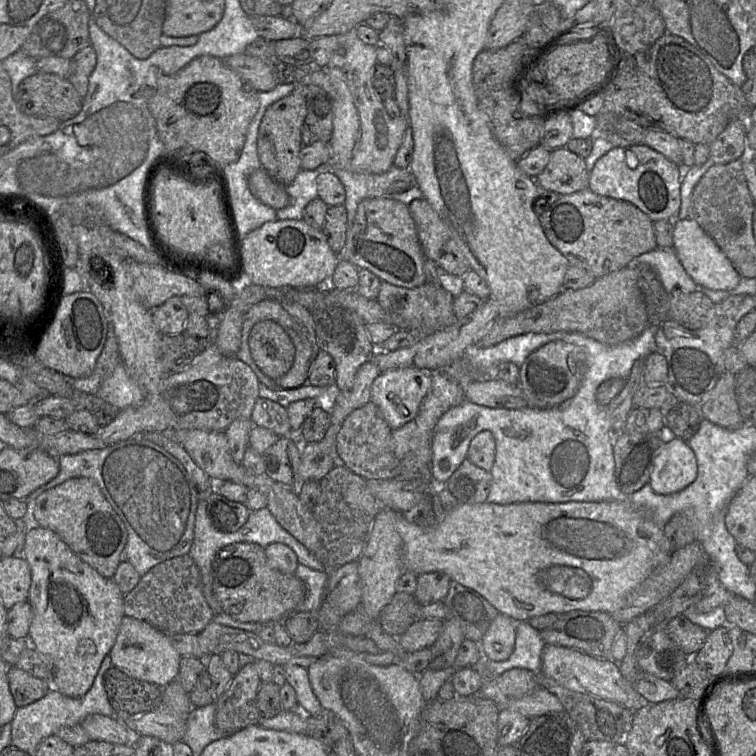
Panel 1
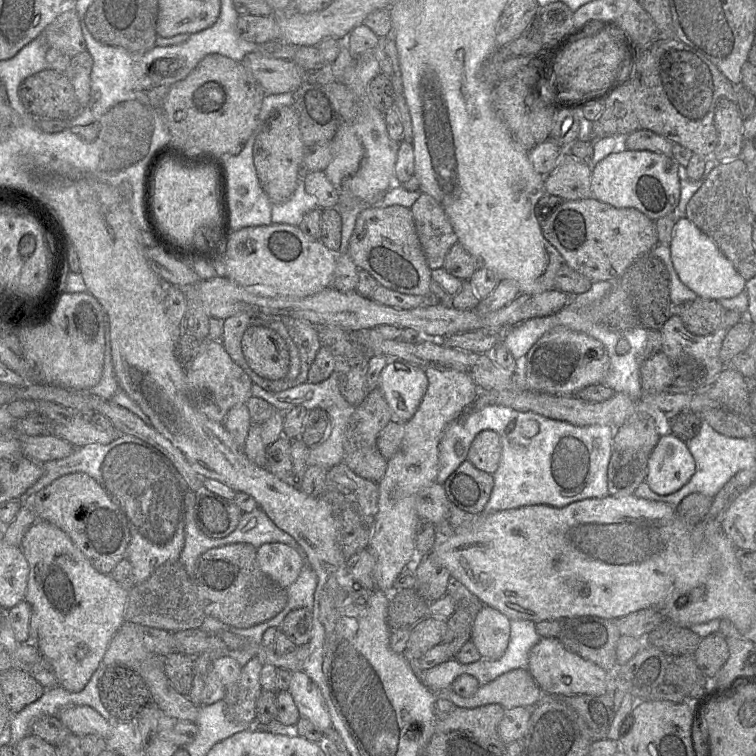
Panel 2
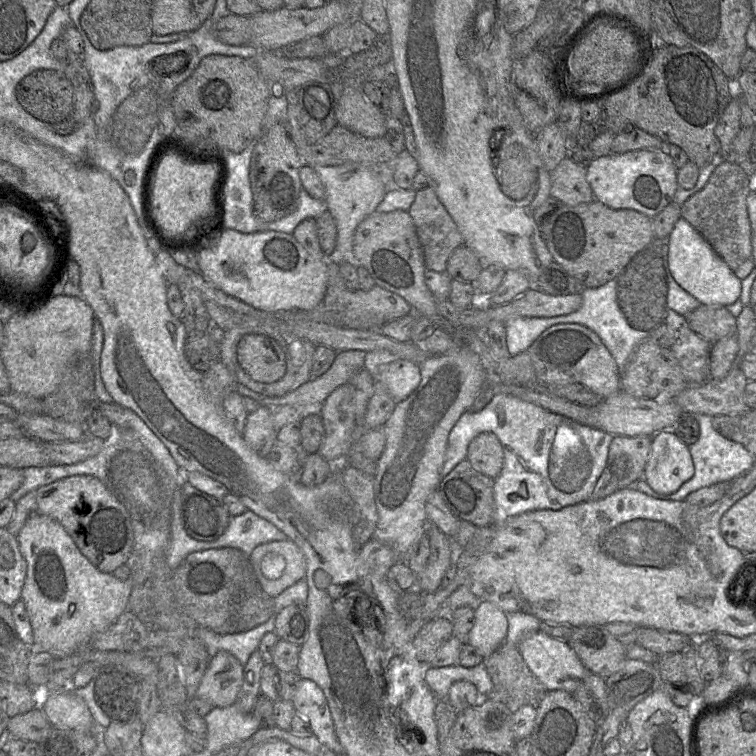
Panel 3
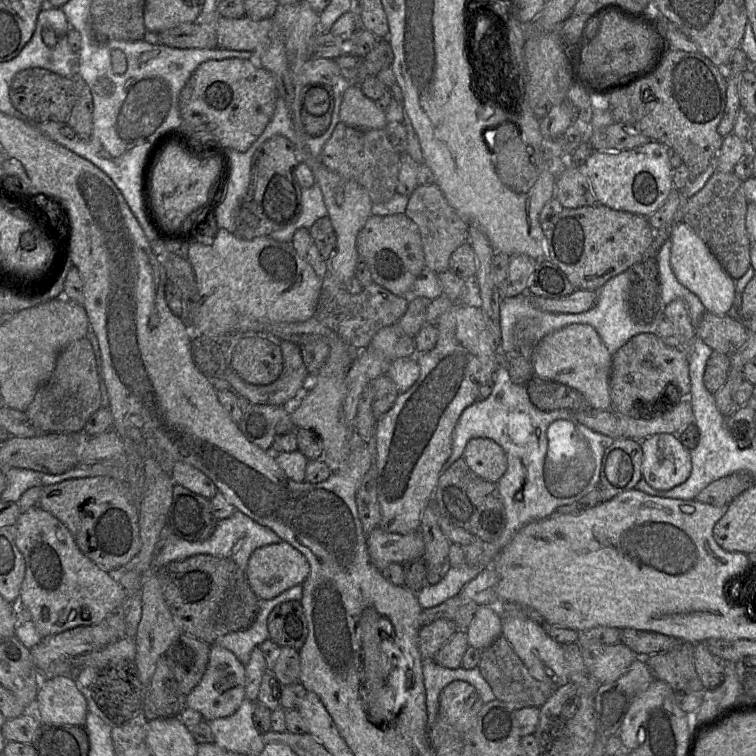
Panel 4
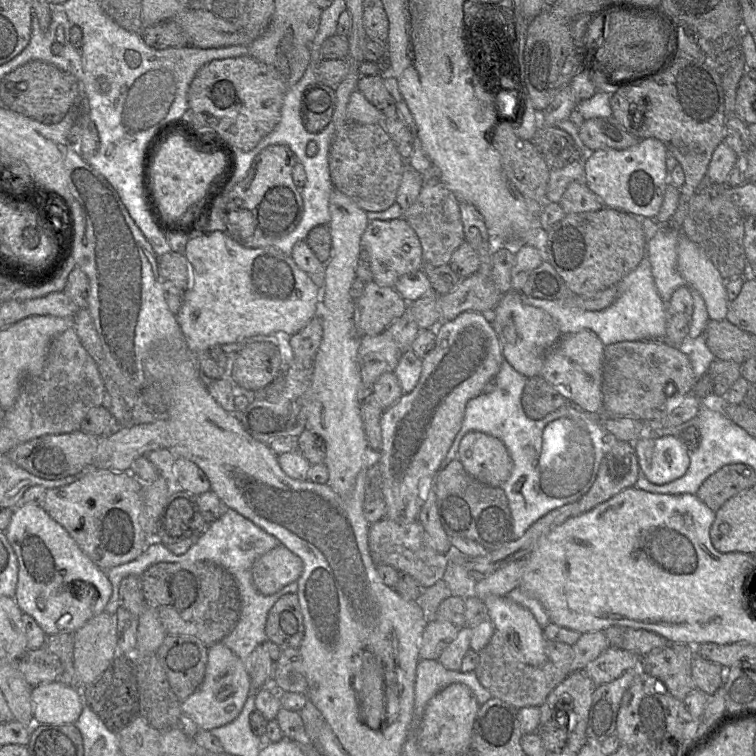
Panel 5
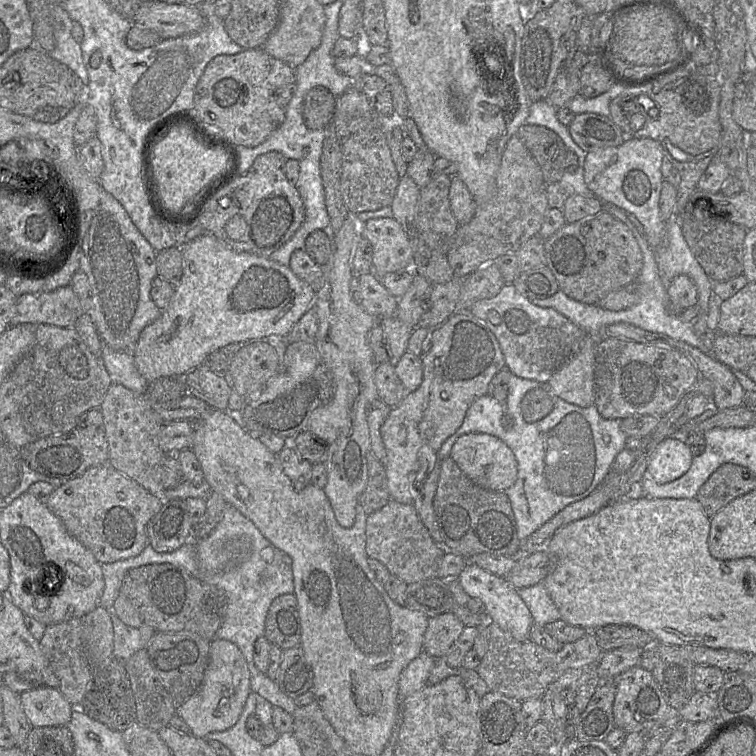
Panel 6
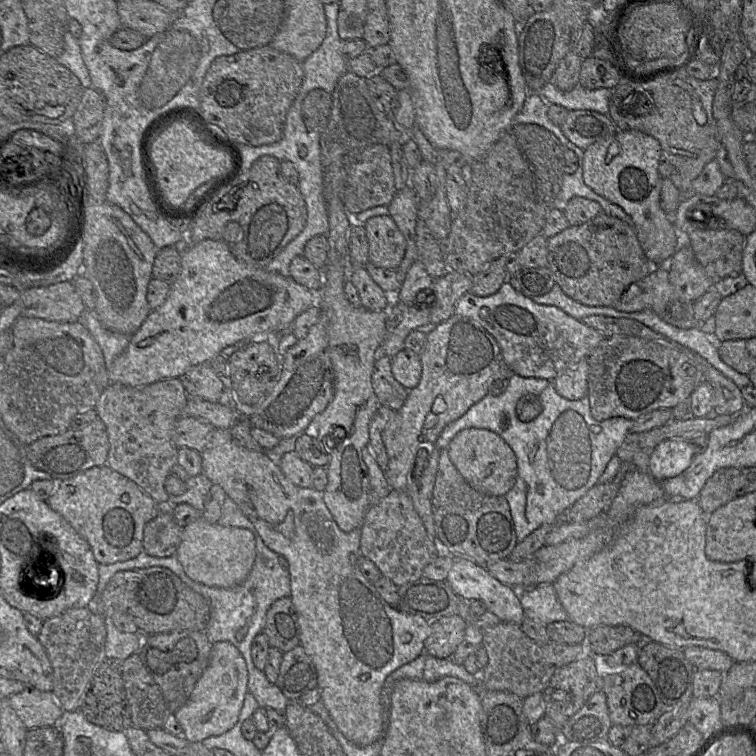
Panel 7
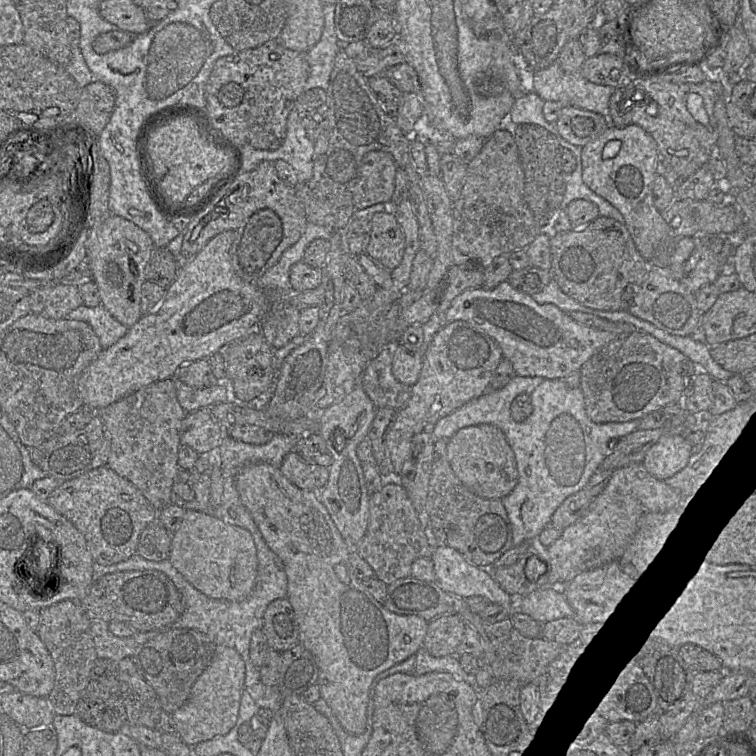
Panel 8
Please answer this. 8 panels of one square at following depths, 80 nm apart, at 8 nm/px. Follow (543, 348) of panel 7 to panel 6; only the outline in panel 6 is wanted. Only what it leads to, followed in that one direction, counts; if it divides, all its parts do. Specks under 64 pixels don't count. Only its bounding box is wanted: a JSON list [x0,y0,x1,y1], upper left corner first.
[469,283,586,385]

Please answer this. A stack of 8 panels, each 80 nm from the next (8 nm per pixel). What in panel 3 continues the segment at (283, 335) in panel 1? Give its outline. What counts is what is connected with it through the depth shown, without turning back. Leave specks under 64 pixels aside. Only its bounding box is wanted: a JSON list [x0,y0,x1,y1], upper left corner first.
[237,334,286,383]

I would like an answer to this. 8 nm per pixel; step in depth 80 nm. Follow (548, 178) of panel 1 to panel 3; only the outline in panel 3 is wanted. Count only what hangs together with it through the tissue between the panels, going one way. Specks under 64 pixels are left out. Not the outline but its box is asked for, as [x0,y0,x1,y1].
[550,155,594,206]

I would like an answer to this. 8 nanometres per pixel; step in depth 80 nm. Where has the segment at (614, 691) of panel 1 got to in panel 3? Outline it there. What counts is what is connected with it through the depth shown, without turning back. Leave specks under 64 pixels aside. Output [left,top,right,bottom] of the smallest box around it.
[517,630,589,694]

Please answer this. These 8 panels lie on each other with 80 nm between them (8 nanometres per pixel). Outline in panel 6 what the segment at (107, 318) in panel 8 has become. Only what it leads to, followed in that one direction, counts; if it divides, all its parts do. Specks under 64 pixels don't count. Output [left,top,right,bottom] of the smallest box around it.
[101,342,149,394]

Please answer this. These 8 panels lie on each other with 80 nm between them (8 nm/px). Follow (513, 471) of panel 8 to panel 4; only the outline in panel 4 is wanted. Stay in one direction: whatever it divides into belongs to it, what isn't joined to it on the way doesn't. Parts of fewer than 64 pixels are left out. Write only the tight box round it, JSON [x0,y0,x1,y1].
[462,438,508,483]

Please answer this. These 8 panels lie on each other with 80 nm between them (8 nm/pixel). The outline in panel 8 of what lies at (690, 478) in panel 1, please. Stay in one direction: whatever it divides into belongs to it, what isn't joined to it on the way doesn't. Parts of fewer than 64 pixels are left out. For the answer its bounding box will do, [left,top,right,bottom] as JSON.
[645,435,693,480]

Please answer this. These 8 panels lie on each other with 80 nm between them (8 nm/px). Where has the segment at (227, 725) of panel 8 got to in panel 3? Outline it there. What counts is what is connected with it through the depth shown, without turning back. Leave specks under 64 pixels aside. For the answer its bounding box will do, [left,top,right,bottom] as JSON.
[194,651,244,707]

